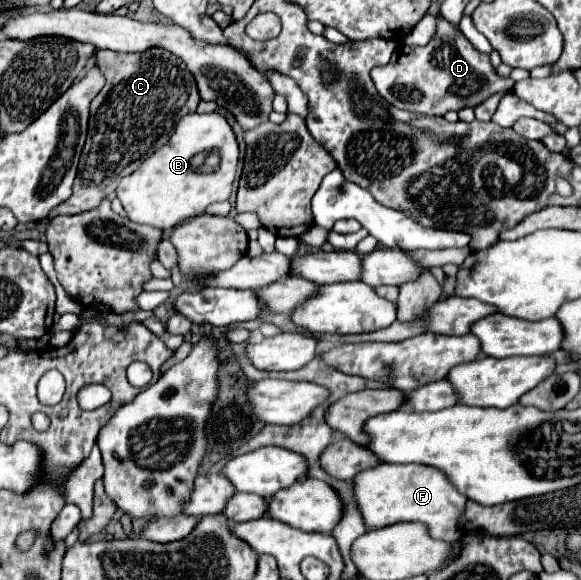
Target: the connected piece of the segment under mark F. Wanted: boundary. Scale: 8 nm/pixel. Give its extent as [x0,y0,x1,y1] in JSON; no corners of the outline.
[353,463,467,543]

